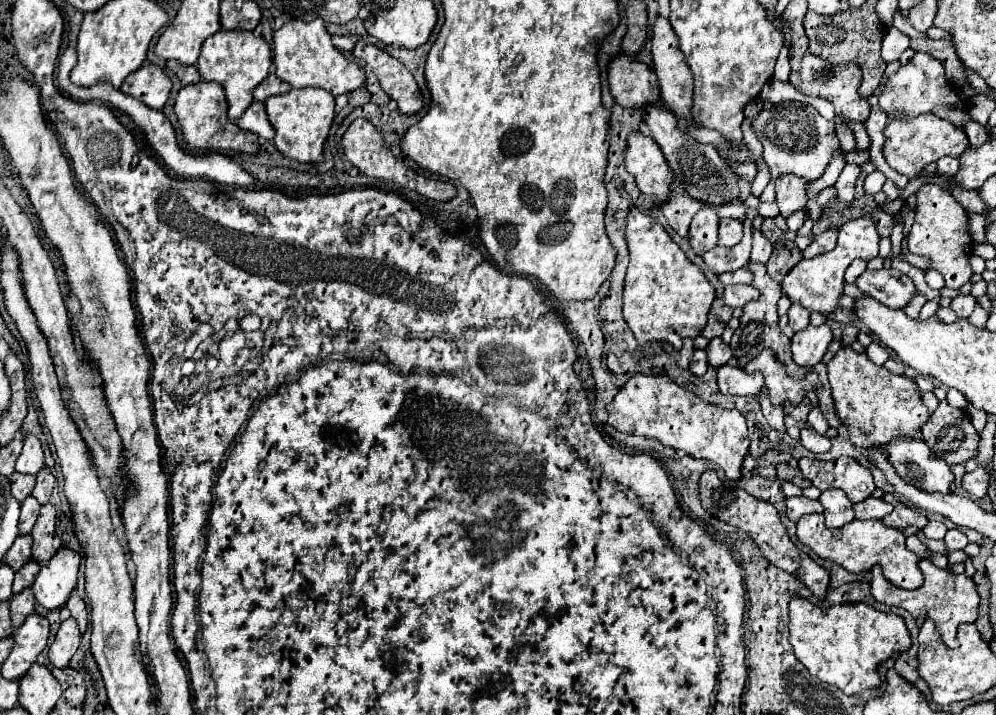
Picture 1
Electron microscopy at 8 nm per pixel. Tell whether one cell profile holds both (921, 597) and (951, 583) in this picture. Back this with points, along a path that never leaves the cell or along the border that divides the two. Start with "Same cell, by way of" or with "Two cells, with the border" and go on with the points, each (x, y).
Same cell, by way of (937, 589)

